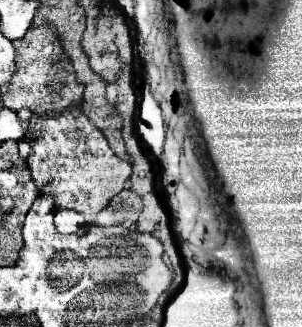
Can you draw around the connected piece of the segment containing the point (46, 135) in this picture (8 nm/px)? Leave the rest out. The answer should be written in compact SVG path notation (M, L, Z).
M83 103L71 105L53 117L33 115L33 121L39 135L31 133L23 139L31 141L27 165L39 193L51 193L57 197L61 209L73 209L91 219L125 189L125 183L131 177L131 163L119 159L111 151L101 131L83 115Z

